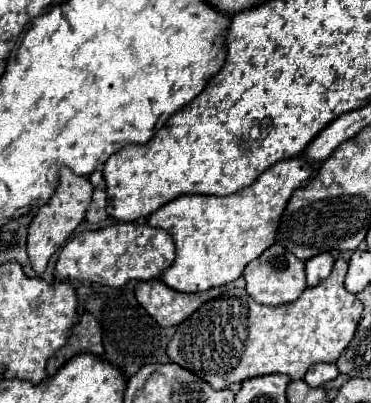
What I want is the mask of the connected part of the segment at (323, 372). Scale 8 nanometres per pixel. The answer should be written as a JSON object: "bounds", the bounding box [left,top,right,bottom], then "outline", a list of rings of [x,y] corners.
{"bounds":[304,363,338,387],"outline":[[[316,363],[308,369],[304,381],[310,385],[310,387],[320,387],[324,385],[326,381],[332,381],[338,377],[338,369],[334,363]]]}

